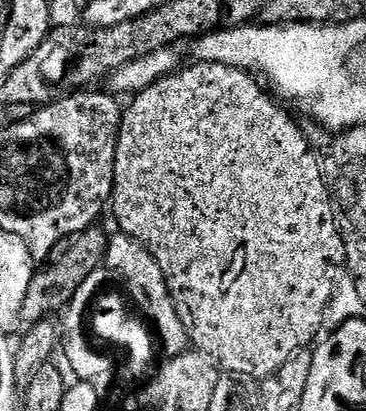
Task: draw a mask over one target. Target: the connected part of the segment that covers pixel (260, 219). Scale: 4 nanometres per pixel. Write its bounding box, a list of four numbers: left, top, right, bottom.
[111,62,345,381]

